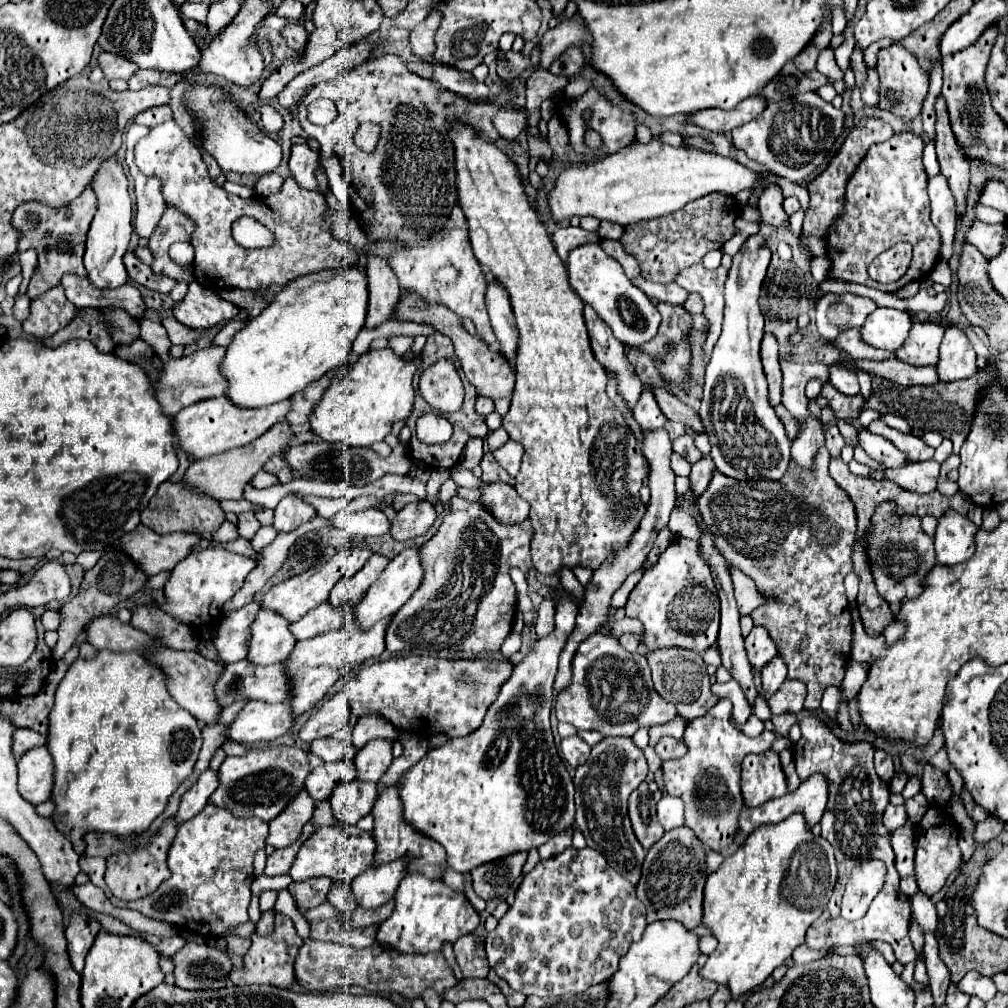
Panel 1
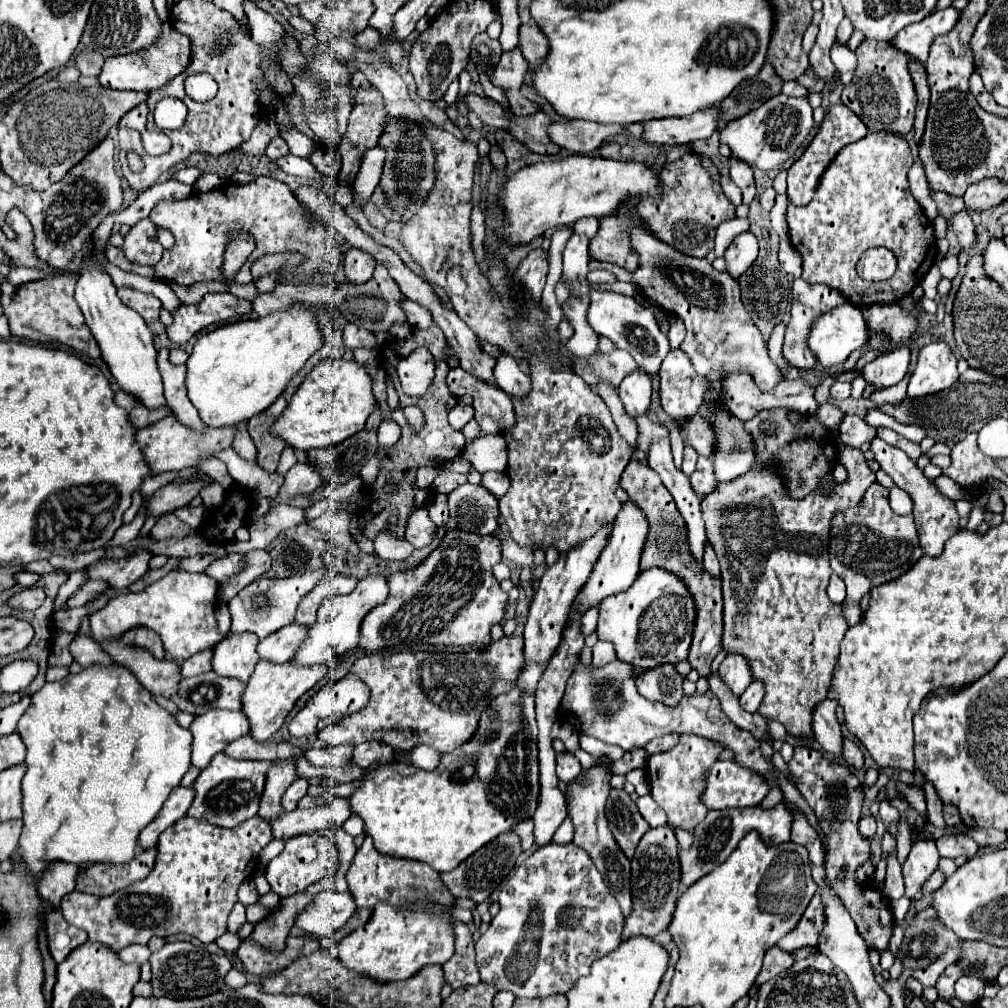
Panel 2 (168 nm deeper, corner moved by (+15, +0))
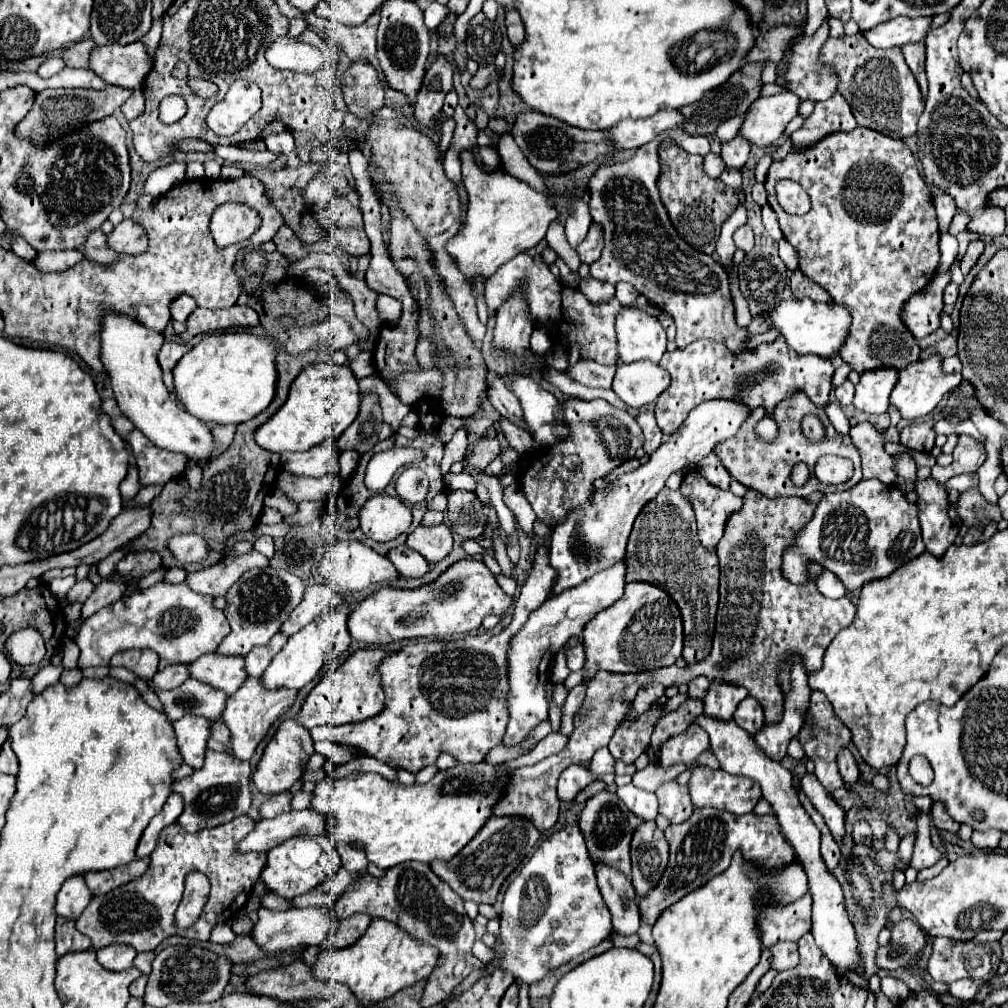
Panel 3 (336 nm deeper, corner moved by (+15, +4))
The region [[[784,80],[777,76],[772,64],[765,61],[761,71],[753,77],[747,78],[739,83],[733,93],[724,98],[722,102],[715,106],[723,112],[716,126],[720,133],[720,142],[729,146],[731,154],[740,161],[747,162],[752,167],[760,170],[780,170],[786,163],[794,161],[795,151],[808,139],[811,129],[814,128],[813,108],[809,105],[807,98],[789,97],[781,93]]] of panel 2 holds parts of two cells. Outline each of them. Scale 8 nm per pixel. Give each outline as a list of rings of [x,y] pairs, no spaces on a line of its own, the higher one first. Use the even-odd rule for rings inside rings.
[[[765,61],[760,72],[740,82],[733,93],[715,105],[723,112],[716,126],[717,132],[721,133],[729,123],[742,118],[751,110],[757,110],[769,98],[780,94],[783,84],[784,80],[777,76],[773,65]]]
[[[777,94],[761,104],[757,110],[729,123],[720,133],[720,142],[729,146],[731,154],[760,170],[780,170],[794,161],[795,151],[808,139],[814,128],[813,108],[807,98]]]

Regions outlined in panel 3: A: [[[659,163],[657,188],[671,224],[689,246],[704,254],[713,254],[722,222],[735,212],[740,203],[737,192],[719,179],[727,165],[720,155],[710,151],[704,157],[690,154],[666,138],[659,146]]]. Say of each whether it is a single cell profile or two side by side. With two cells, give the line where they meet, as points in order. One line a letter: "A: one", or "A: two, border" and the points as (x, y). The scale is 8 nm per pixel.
A: two, border (704, 157), (702, 169), (710, 177), (718, 179)

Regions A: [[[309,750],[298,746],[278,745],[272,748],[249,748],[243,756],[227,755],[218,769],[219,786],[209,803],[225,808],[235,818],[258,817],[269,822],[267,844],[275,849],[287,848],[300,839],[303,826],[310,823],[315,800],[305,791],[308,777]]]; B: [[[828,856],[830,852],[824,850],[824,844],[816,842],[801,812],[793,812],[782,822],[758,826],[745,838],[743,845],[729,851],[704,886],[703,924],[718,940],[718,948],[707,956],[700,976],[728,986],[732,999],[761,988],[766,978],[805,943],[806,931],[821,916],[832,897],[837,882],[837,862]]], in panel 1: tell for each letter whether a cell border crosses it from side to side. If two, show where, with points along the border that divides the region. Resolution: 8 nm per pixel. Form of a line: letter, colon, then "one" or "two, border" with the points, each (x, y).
A: two, border (304, 791), (286, 807), (269, 823)
B: one

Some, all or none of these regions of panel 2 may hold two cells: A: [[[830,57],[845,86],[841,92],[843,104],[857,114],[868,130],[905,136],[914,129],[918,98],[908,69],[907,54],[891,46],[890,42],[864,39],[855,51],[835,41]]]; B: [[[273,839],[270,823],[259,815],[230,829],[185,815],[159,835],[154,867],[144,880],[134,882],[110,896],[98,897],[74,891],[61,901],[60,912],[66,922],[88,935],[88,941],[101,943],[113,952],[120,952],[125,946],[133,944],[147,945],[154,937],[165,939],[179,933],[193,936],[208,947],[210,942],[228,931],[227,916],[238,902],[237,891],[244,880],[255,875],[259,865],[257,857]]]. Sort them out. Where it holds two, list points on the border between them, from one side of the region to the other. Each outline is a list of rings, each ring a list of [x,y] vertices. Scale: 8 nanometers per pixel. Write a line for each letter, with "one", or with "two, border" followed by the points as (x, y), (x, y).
A: two, border (854, 51), (856, 67), (851, 80), (845, 86)
B: one

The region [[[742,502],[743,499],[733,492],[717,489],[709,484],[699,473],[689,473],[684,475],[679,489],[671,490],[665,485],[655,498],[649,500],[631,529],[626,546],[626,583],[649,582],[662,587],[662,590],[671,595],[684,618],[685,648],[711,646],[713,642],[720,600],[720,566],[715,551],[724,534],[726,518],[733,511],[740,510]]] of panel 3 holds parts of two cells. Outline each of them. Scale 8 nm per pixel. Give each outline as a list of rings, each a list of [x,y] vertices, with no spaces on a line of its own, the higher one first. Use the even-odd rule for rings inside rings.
[[[696,472],[684,475],[679,492],[692,505],[703,548],[714,553],[724,534],[726,518],[740,510],[743,499],[731,491],[717,489]]]
[[[667,488],[660,490],[643,506],[641,513],[635,519],[628,544],[626,546],[626,562],[628,570],[626,583],[649,582],[662,587],[680,607],[681,617],[684,618],[685,648],[691,646],[711,646],[716,627],[716,614],[720,600],[720,566],[716,553],[709,553],[703,548],[697,533],[696,516],[692,505],[677,490]]]

